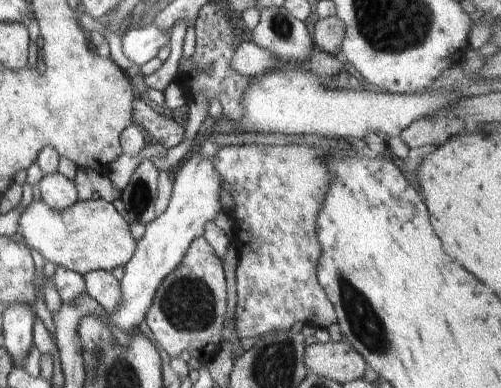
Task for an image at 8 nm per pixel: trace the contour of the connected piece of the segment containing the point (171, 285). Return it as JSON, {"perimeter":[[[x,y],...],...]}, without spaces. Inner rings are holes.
{"perimeter":[[[197,237],[183,255],[179,267],[159,285],[145,321],[167,357],[179,357],[187,350],[200,362],[208,363],[220,350],[226,316],[227,285],[223,265],[207,240]]]}

